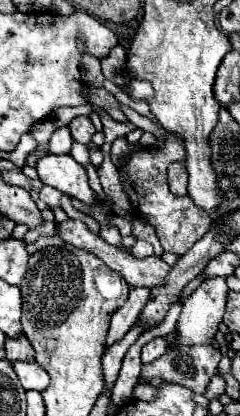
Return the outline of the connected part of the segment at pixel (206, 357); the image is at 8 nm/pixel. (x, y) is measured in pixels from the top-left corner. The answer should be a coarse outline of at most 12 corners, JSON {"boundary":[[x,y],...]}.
{"boundary":[[177,345],[141,377],[160,377],[205,395],[221,351]]}

